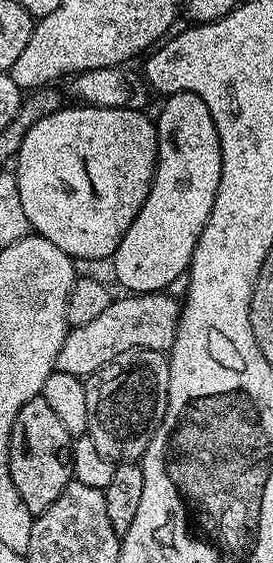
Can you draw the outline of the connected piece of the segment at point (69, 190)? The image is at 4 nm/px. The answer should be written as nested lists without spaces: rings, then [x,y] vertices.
[[[70,106],[74,107],[59,107],[26,130],[16,156],[20,205],[24,205],[31,232],[52,241],[56,249],[64,249],[71,259],[109,260],[148,197],[158,160],[158,129],[142,109]]]

